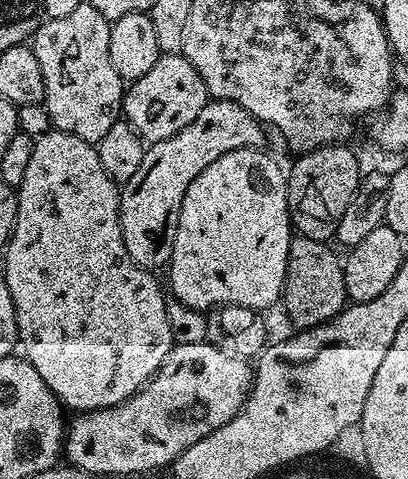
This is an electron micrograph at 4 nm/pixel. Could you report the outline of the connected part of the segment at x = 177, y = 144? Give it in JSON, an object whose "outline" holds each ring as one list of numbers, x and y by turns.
{"outline":[[212,99,202,113,186,125,186,129,178,129,174,137,166,137,145,150,142,165,138,165,134,177,123,183,120,192,122,241,126,245,126,253,130,253,137,265,150,272,155,272,156,267,167,268,172,261,182,197,186,197,190,181,194,181,206,165,214,165,214,161,226,153,243,147,259,148,263,144,260,143,264,139,263,133,260,122,246,113,242,105,225,99]]}

